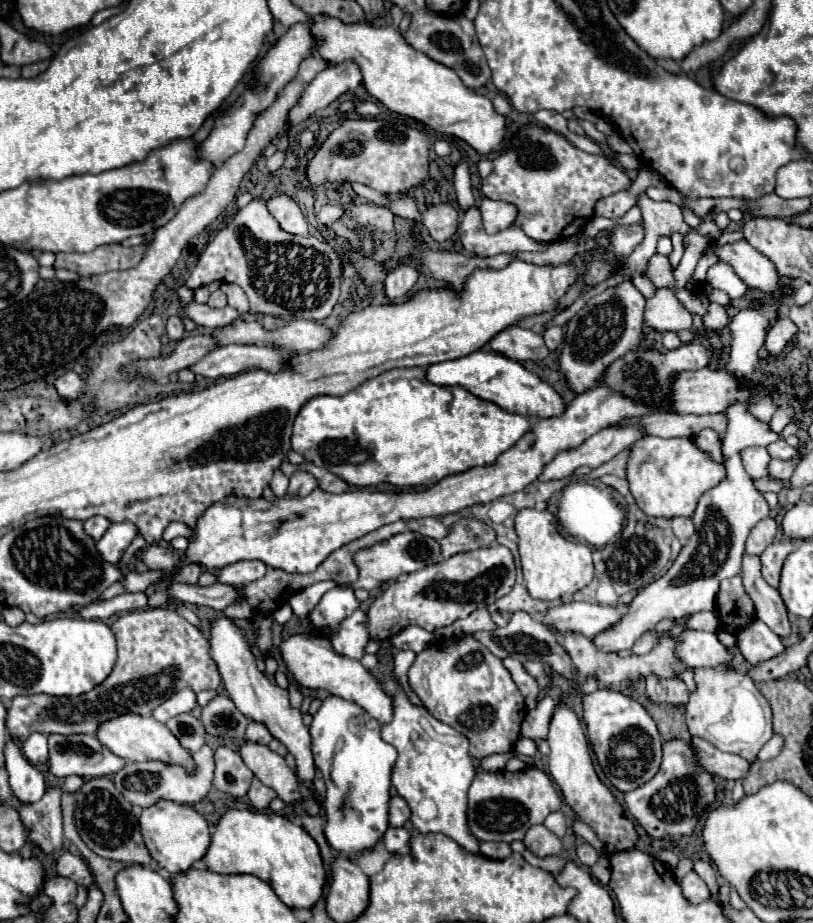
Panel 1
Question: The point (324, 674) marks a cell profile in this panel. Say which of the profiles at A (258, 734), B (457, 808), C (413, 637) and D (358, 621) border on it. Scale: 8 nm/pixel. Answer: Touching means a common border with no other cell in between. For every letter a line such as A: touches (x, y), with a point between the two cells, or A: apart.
A: apart
B: touches (391, 703)
C: apart
D: touches (341, 653)

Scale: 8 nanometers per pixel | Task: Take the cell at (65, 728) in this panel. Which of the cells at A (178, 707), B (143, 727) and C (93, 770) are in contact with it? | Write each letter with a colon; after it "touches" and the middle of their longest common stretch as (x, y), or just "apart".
A: touches (171, 695)
B: touches (121, 714)
C: touches (71, 734)

